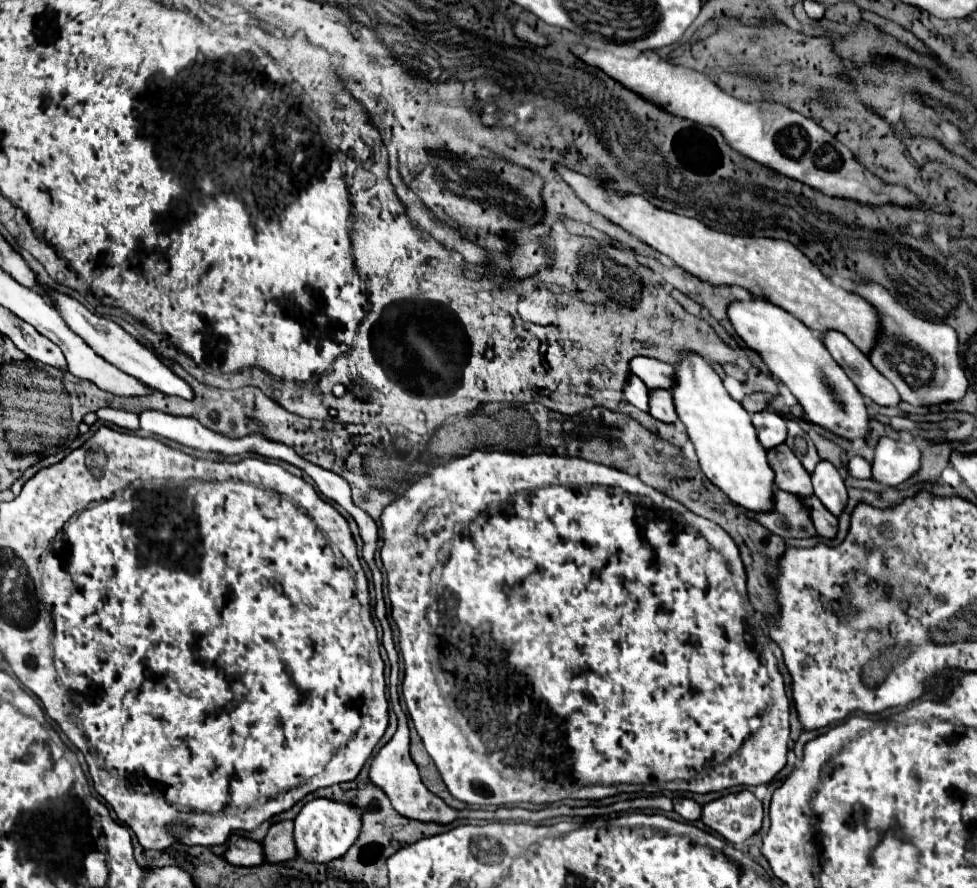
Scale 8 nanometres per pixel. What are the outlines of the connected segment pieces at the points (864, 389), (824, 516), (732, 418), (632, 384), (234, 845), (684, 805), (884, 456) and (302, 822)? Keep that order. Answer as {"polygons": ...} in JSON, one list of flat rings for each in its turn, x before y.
{"polygons":[[[827,332,823,342,835,362,845,370,857,390,871,398,879,406,897,406,901,402,895,386,867,360,867,356,851,344,851,340,841,332]],[[815,496,803,498,803,504,811,510,811,518,815,522,817,534,823,536,823,538,835,538,837,536,837,530,839,530,837,518,833,514,829,514,829,510]],[[687,354,685,360,681,360,681,364,675,364,675,386,671,394,675,398,679,420,685,424,689,440,697,450,701,470,711,480,711,484,715,484,739,508,745,508,749,512,773,512,775,472,767,462,767,450,761,448,761,442,757,440,757,432,753,428,749,412,727,394,717,372,701,356]],[[637,376,629,378,629,384,625,386,623,398,629,404,633,404,635,408,639,408,643,412,649,412,649,390,647,390,647,386]],[[231,836,227,844,227,852,223,854,225,860,233,866,259,866,263,864,263,848,259,842,253,842,249,838]],[[675,798,673,804,675,804,675,812,677,812,683,820,687,820,687,822,699,820,699,816,701,816,701,806,699,806,695,800,691,800,691,798]],[[881,438,875,448,875,462,873,462,873,480,899,486,917,474,921,468,921,450,917,446,905,444,901,440]],[[315,798,303,806,299,816,295,818,295,848,297,856,309,860,313,864,327,864,329,860,341,858,357,840,361,830,361,812,351,804,333,802,329,798]]]}

